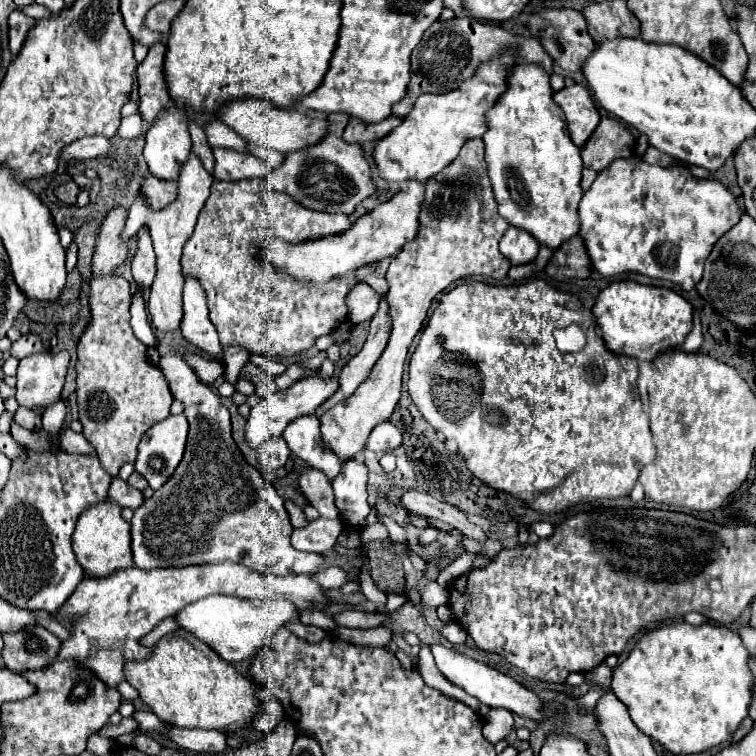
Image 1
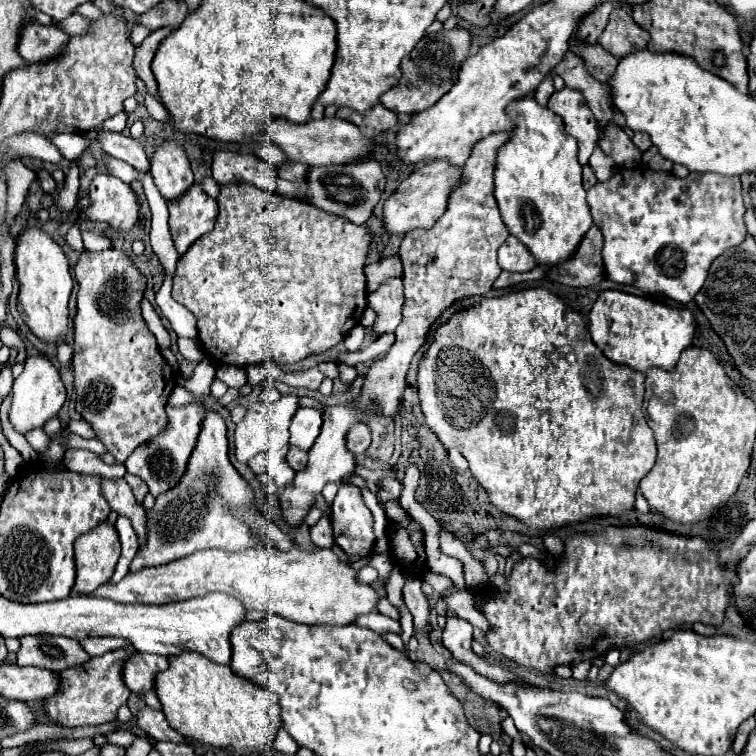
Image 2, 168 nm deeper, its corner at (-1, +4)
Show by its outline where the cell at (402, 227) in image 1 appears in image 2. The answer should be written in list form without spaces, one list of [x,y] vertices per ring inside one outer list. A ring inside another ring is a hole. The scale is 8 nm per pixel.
[[[438,159],[416,169],[384,203],[384,223],[388,233],[408,233],[412,229],[430,229],[446,211],[450,193],[462,183],[462,167],[452,167]]]

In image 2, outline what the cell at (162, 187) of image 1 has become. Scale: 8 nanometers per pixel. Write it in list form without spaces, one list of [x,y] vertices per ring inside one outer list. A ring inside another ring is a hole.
[[[200,185],[190,187],[190,191],[180,197],[180,201],[170,201],[168,209],[170,235],[180,257],[198,237],[214,229],[214,221],[218,215],[216,199],[208,197]]]

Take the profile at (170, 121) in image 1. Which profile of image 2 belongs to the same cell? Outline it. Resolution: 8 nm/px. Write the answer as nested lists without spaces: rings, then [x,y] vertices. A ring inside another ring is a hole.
[[[164,141],[162,147],[158,147],[150,161],[150,175],[166,201],[180,199],[194,183],[190,161],[174,141]]]

